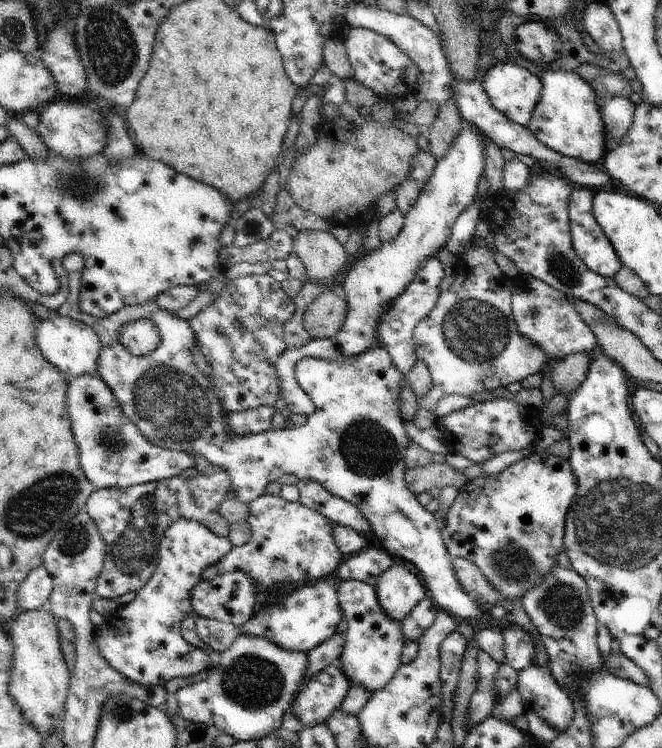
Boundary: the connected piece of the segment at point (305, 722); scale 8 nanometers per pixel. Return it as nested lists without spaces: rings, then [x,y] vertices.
[[[339,659],[312,676],[292,704],[292,714],[300,722],[297,732],[320,722],[326,723],[332,712],[342,705],[350,686],[350,680],[340,668]]]

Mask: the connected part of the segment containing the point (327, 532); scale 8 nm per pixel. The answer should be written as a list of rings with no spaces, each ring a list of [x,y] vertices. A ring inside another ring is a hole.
[[[260,496],[254,502],[250,502],[248,510],[248,519],[246,521],[250,524],[249,528],[252,532],[250,540],[243,546],[233,546],[232,550],[220,558],[218,562],[218,572],[220,575],[232,573],[234,571],[242,571],[252,582],[258,590],[259,601],[264,595],[270,596],[288,596],[292,592],[313,584],[320,578],[328,577],[336,574],[338,566],[343,561],[343,555],[340,550],[336,548],[332,530],[334,524],[328,521],[326,516],[322,516],[316,510],[310,510],[300,504],[299,501],[290,503],[278,496]]]

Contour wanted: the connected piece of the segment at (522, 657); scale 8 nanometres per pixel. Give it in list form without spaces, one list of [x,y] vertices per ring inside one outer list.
[[[511,625],[508,630],[503,630],[504,658],[506,665],[520,672],[528,666],[532,667],[536,660],[536,646],[532,636],[520,626]]]

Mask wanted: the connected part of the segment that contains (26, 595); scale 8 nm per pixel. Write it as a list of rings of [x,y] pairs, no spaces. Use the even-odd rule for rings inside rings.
[[[43,565],[34,568],[18,588],[18,605],[24,610],[36,610],[46,607],[52,595],[53,579]]]

